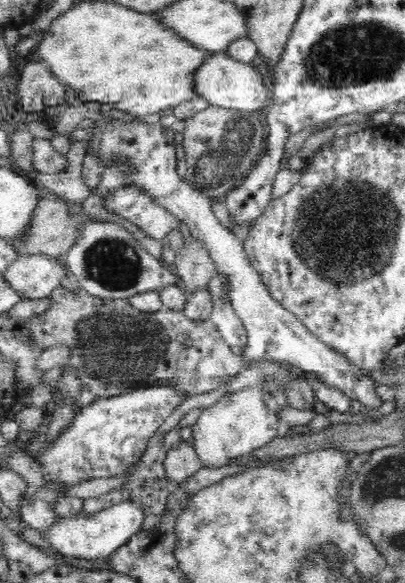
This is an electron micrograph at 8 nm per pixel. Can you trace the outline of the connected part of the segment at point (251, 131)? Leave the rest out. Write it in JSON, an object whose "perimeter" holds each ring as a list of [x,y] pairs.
{"perimeter":[[[209,105],[185,121],[180,149],[184,161],[183,180],[212,200],[222,199],[231,188],[239,187],[244,182],[263,154],[267,132],[264,115],[257,110],[246,112]]]}

